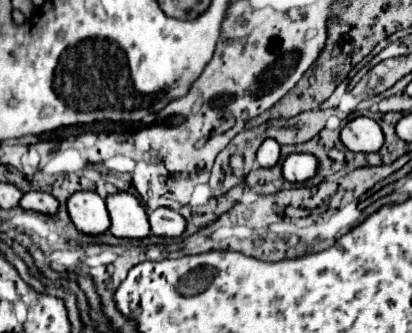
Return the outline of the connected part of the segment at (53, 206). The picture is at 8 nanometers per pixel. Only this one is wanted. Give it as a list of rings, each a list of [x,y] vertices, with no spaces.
[[[26,192],[20,198],[20,204],[24,210],[36,210],[42,214],[56,214],[58,212],[58,200],[48,192]]]

